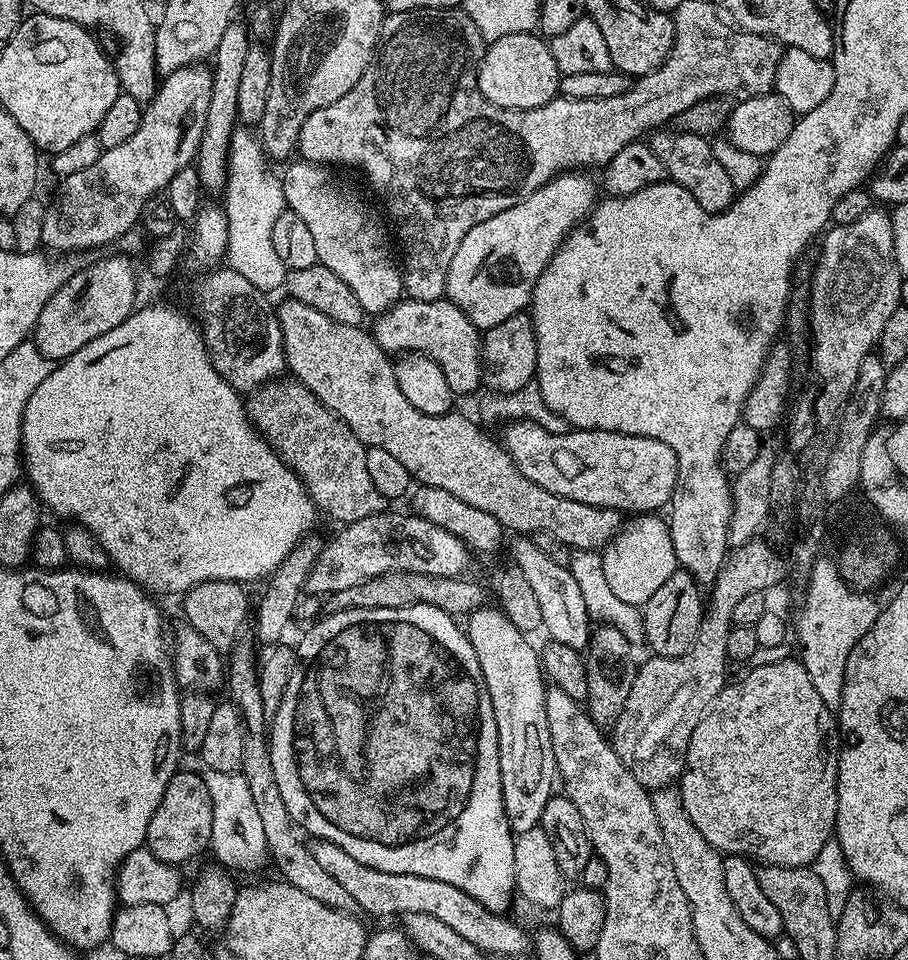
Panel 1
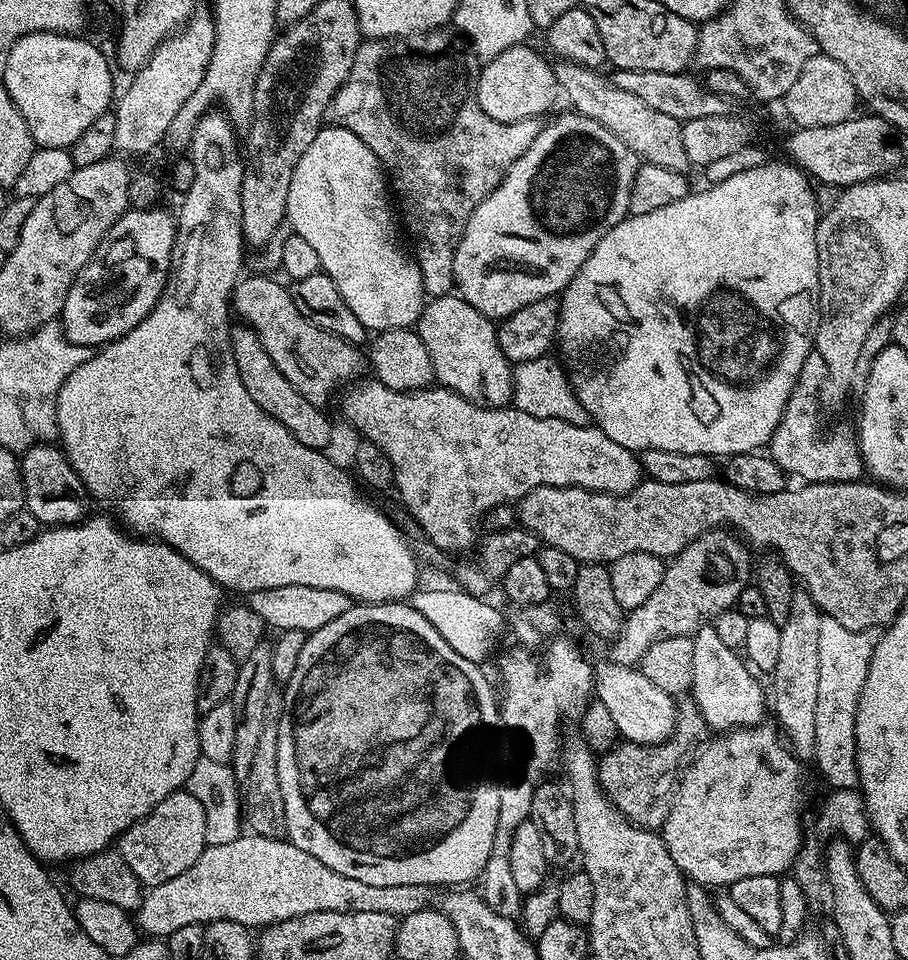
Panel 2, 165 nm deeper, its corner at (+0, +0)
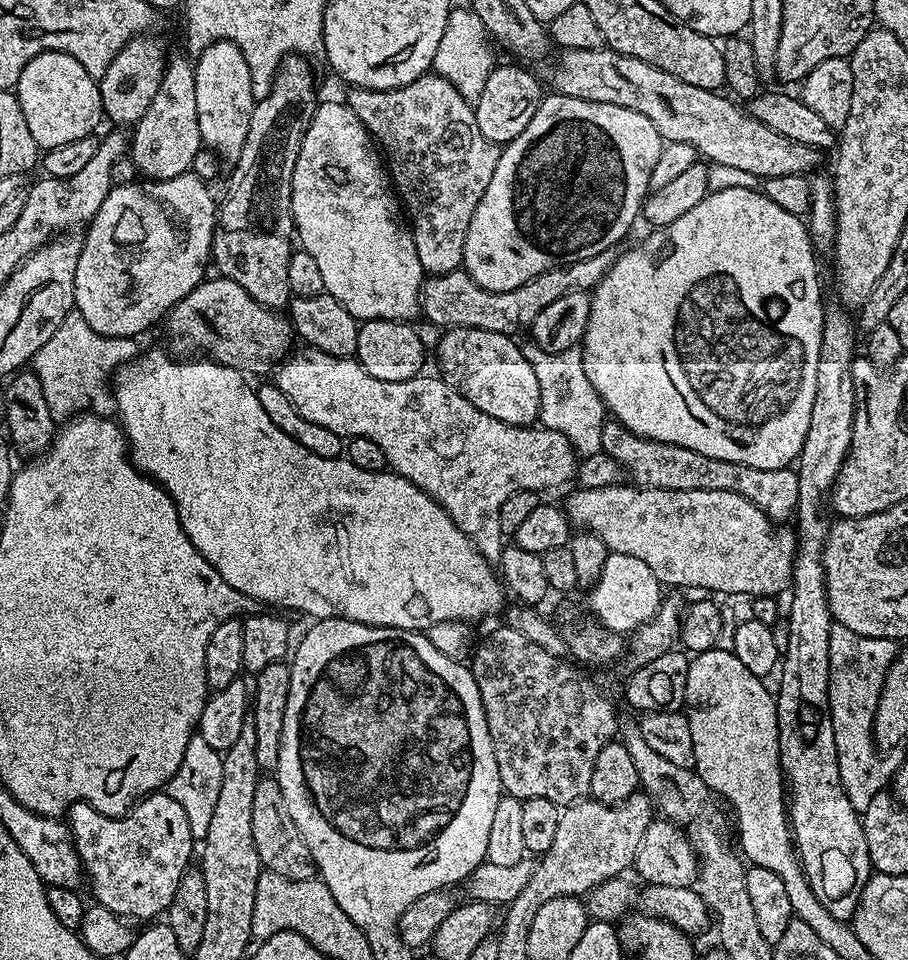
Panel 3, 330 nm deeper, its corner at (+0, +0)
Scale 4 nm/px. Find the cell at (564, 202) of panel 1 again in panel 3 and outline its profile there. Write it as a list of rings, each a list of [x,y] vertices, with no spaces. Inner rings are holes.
[[[559,94],[545,95],[538,110],[534,110],[534,118],[530,118],[530,126],[526,126],[518,138],[503,145],[498,166],[494,166],[494,178],[490,178],[490,186],[486,186],[466,230],[463,271],[468,272],[478,286],[491,292],[505,292],[530,282],[530,278],[538,278],[538,274],[546,274],[546,270],[561,268],[563,264],[573,264],[582,258],[594,258],[594,254],[602,254],[602,250],[607,248],[615,249],[616,243],[631,230],[632,223],[641,215],[642,201],[650,191],[650,174],[654,170],[654,162],[658,162],[661,147],[662,141],[658,130],[654,130],[654,122],[638,114],[638,110],[626,110],[626,106],[610,106],[606,102],[586,102],[582,98]]]

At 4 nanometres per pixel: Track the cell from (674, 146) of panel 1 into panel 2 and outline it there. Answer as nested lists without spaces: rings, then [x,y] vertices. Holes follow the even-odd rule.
[[[560,60],[555,65],[556,83],[559,91],[569,100],[571,107],[581,116],[598,122],[598,126],[606,126],[610,134],[618,134],[630,150],[640,157],[645,164],[662,166],[665,170],[687,173],[690,165],[686,158],[686,146],[682,146],[682,130],[680,121],[670,114],[662,114],[651,106],[646,106],[641,98],[629,91],[618,90],[607,79],[599,75],[597,69],[584,68],[569,60]]]

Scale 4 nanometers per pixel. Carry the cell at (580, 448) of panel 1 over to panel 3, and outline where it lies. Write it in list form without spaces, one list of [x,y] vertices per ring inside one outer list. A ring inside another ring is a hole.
[[[307,346],[293,351],[280,361],[274,372],[276,387],[290,398],[294,410],[302,418],[313,420],[326,430],[334,430],[340,437],[361,436],[382,446],[388,468],[402,478],[414,482],[430,498],[437,500],[450,518],[470,538],[489,562],[499,561],[501,545],[492,544],[492,536],[501,535],[498,514],[502,502],[515,492],[543,493],[543,488],[556,488],[576,475],[578,457],[572,444],[558,430],[543,426],[514,426],[482,414],[458,390],[451,388],[439,375],[421,374],[406,382],[382,382],[361,366],[360,361],[347,356],[331,356]]]

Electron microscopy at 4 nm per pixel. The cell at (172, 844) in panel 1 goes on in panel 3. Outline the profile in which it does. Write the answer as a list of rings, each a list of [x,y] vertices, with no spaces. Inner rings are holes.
[[[167,791],[153,792],[152,795],[137,800],[135,806],[124,816],[107,816],[83,802],[73,804],[66,813],[66,823],[80,855],[86,884],[92,887],[91,899],[95,903],[133,921],[152,922],[159,917],[156,916],[159,912],[160,915],[167,913],[174,898],[174,890],[178,890],[178,882],[190,866],[191,860],[188,859],[191,858],[194,847],[186,813],[182,811],[182,806],[178,806],[178,802],[174,802],[174,798],[168,796]]]

